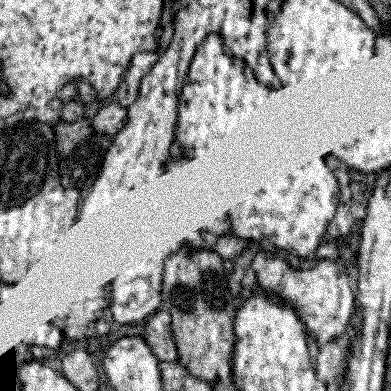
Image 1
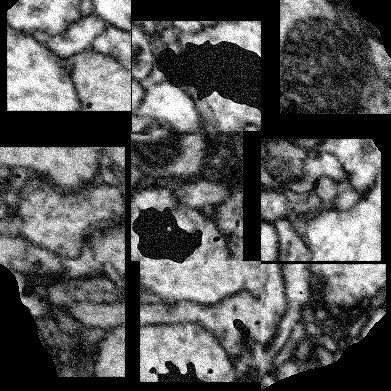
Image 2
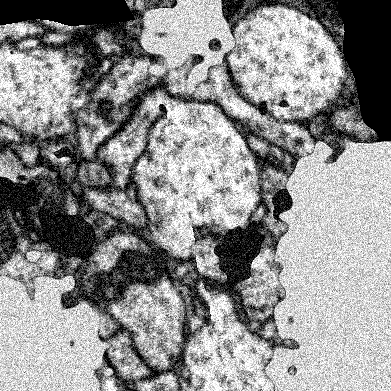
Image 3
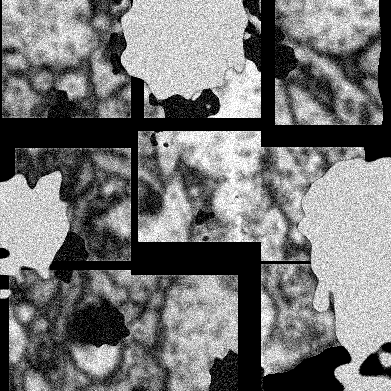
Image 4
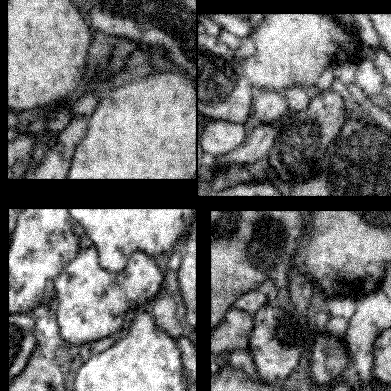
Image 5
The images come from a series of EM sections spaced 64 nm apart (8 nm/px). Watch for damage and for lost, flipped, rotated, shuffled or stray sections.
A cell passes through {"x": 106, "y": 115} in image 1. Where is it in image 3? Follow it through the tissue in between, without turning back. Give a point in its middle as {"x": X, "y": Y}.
{"x": 93, "y": 174}

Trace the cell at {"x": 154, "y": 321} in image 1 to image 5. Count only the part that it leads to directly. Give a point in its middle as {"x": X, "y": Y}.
{"x": 233, "y": 334}

